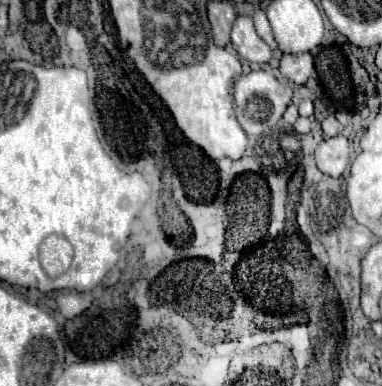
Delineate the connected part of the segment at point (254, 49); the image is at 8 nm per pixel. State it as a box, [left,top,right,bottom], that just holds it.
[231,16,273,64]

